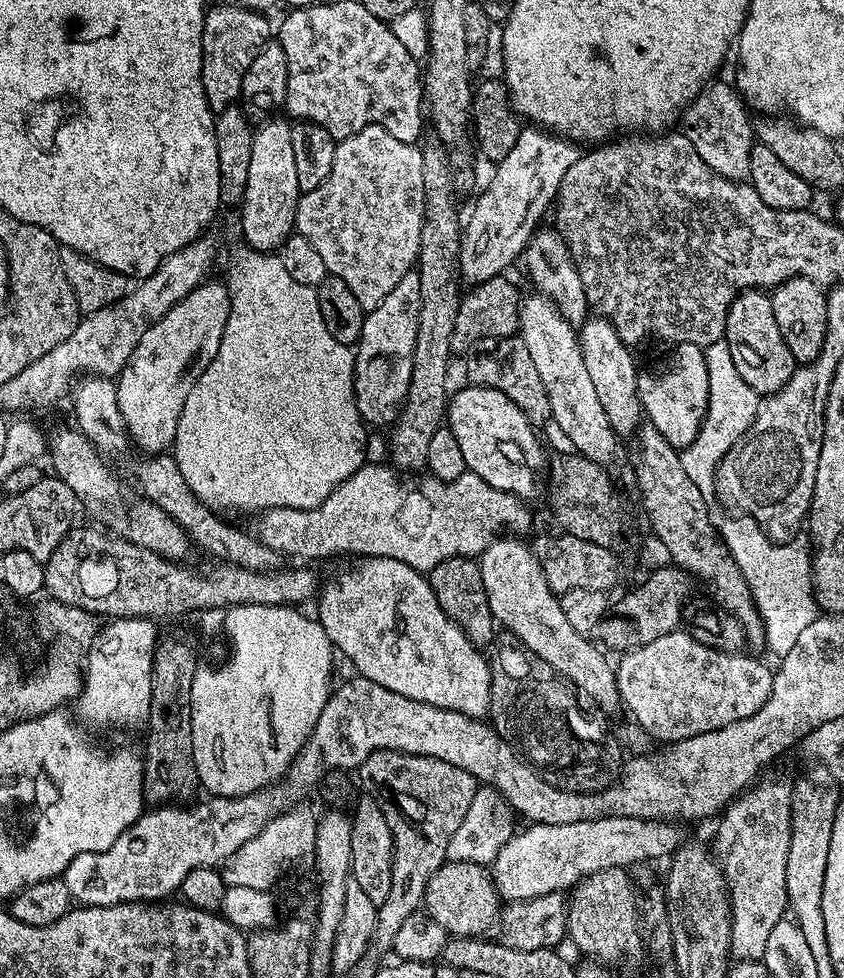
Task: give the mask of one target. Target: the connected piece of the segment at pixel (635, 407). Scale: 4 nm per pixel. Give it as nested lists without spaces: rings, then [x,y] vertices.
[[[592,314],[579,325],[580,349],[586,362],[586,371],[594,381],[594,390],[598,390],[598,399],[602,402],[602,410],[606,410],[606,418],[616,431],[617,437],[631,437],[642,423],[642,409],[639,395],[636,392],[638,364],[632,357],[633,349],[618,338],[614,326],[603,316]]]

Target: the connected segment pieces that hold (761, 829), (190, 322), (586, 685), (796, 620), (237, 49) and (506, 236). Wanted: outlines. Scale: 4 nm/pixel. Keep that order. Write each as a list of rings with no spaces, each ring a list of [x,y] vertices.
[[[763,780],[753,783],[724,809],[716,828],[714,855],[724,875],[732,907],[731,955],[740,962],[763,961],[770,930],[788,912],[786,854],[790,854],[792,833],[792,784]]]
[[[223,283],[200,284],[166,318],[158,318],[154,326],[145,330],[128,364],[120,371],[116,384],[118,410],[122,410],[131,443],[137,444],[144,454],[164,454],[173,447],[186,394],[190,394],[194,382],[214,362],[218,346],[222,346],[231,301]]]
[[[493,539],[492,545],[478,557],[482,586],[486,586],[493,620],[501,629],[509,628],[517,636],[513,637],[528,651],[550,662],[550,666],[572,681],[593,705],[601,704],[605,713],[614,711],[616,707],[619,709],[622,701],[613,661],[608,661],[603,656],[605,653],[595,643],[592,645],[585,633],[570,626],[566,614],[562,614],[560,596],[548,584],[541,557],[539,560],[520,540],[523,539]]]
[[[728,514],[724,521],[719,521],[718,531],[738,562],[738,568],[746,578],[746,586],[750,586],[756,609],[762,618],[767,651],[772,651],[776,658],[783,658],[790,654],[799,636],[818,615],[816,591],[812,585],[814,552],[809,537],[797,534],[790,540],[774,541],[760,529],[754,518],[743,514]]]
[[[239,2],[232,4],[216,4],[207,9],[204,13],[204,29],[202,30],[202,86],[206,94],[206,102],[212,107],[213,113],[219,114],[224,108],[231,108],[240,100],[240,91],[242,90],[242,78],[246,78],[246,70],[250,70],[250,62],[254,62],[254,58],[258,58],[258,54],[264,49],[265,44],[269,43],[274,36],[274,24],[267,20],[265,13],[260,10],[244,8]]]
[[[540,126],[521,127],[517,136],[514,148],[507,154],[506,158],[495,165],[496,173],[492,176],[492,181],[484,188],[484,193],[476,200],[476,205],[472,208],[472,213],[466,216],[466,223],[462,228],[460,238],[460,258],[458,261],[458,272],[461,277],[469,280],[469,285],[475,286],[486,282],[490,278],[507,273],[508,267],[512,263],[519,261],[524,255],[524,247],[528,245],[528,239],[533,232],[537,231],[540,219],[544,216],[544,211],[553,207],[554,201],[560,187],[562,178],[574,162],[582,154],[581,149],[573,141],[553,134]]]

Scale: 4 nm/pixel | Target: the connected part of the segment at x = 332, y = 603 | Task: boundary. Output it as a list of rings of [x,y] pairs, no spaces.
[[[365,556],[357,559],[355,564],[356,572],[340,572],[333,580],[328,580],[325,584],[323,581],[322,591],[318,596],[318,601],[320,600],[318,619],[326,630],[333,649],[339,655],[341,652],[356,667],[355,671],[359,675],[365,676],[370,682],[378,682],[378,686],[386,686],[386,690],[394,690],[394,694],[402,694],[406,698],[414,698],[418,702],[426,702],[430,706],[438,706],[442,710],[454,710],[463,716],[487,717],[489,715],[488,707],[490,706],[490,686],[492,685],[493,669],[488,668],[487,662],[484,661],[484,656],[480,653],[483,651],[477,645],[470,643],[463,630],[446,614],[446,610],[442,610],[442,606],[438,606],[438,598],[430,586],[427,575],[406,566],[406,562],[398,562],[394,558],[382,558],[381,556]]]

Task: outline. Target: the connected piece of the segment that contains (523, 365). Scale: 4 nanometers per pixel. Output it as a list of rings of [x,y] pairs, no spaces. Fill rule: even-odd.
[[[519,335],[480,340],[472,345],[466,359],[469,376],[467,379],[471,383],[506,394],[506,398],[510,398],[528,415],[533,425],[543,425],[551,417],[550,398],[546,398],[546,386],[542,386],[542,377],[530,358],[530,350],[526,350],[526,342],[520,339]]]

